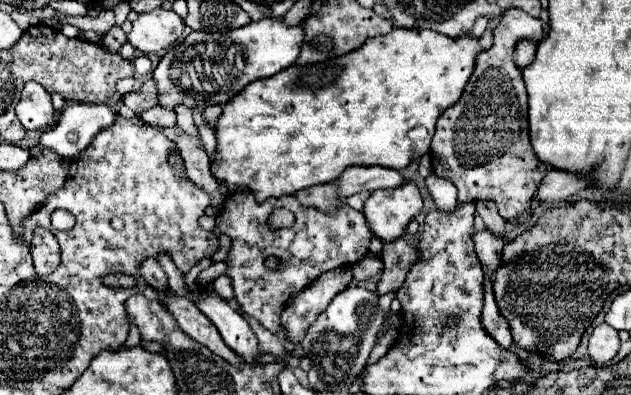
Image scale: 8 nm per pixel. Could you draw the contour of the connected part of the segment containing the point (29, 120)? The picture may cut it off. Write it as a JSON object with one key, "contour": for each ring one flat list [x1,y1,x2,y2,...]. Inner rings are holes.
{"contour":[[28,82,16,104,16,116,26,130,48,130,54,126,54,108,50,94,38,84]]}

